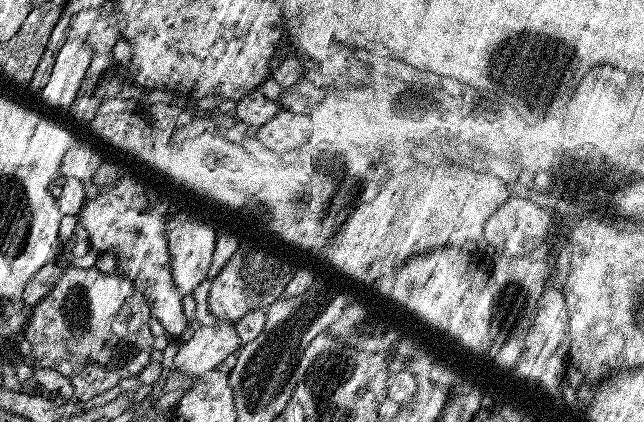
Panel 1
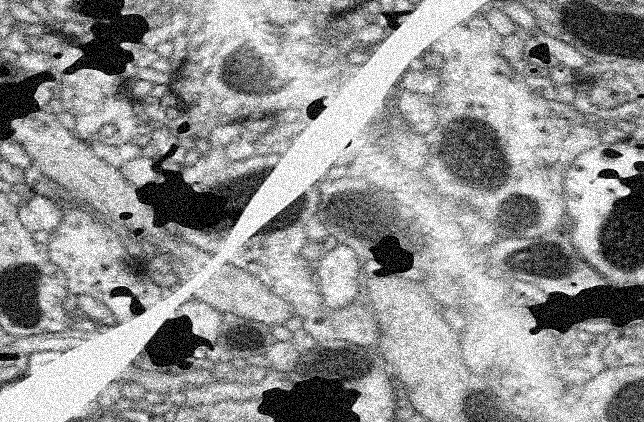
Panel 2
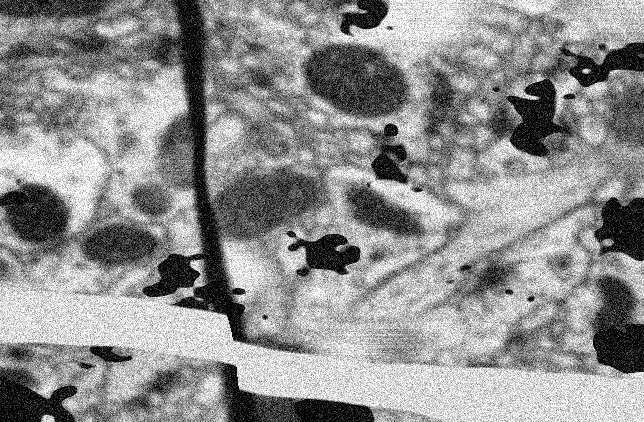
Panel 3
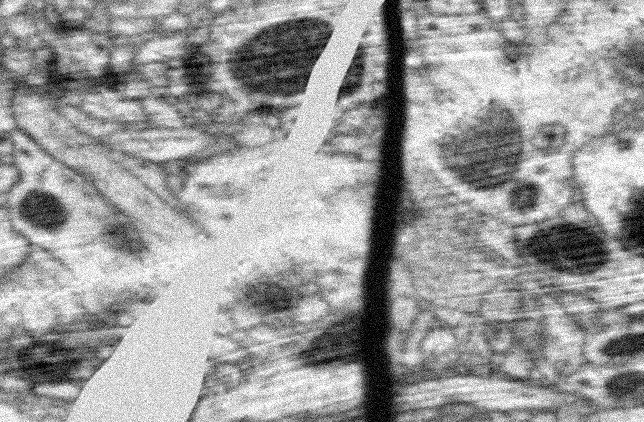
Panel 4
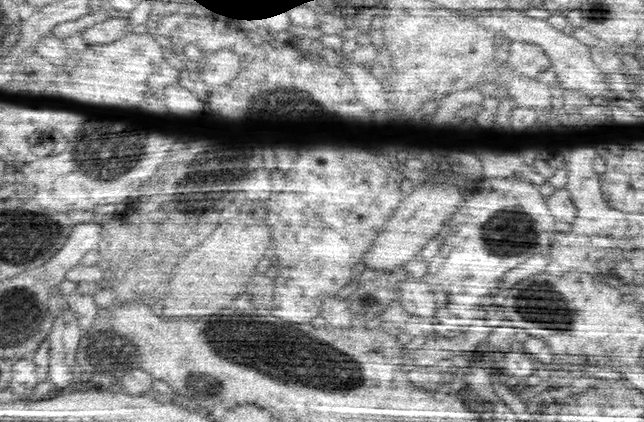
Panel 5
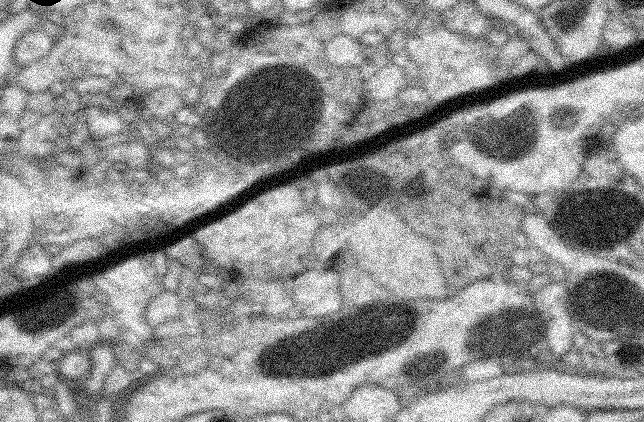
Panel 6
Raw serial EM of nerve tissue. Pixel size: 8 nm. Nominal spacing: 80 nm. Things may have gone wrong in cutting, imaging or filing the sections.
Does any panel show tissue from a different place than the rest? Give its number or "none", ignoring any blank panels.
1

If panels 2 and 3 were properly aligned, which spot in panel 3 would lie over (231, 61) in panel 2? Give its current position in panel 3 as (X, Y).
(393, 76)

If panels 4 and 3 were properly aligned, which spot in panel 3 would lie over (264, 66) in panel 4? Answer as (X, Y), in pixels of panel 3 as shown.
(376, 90)

